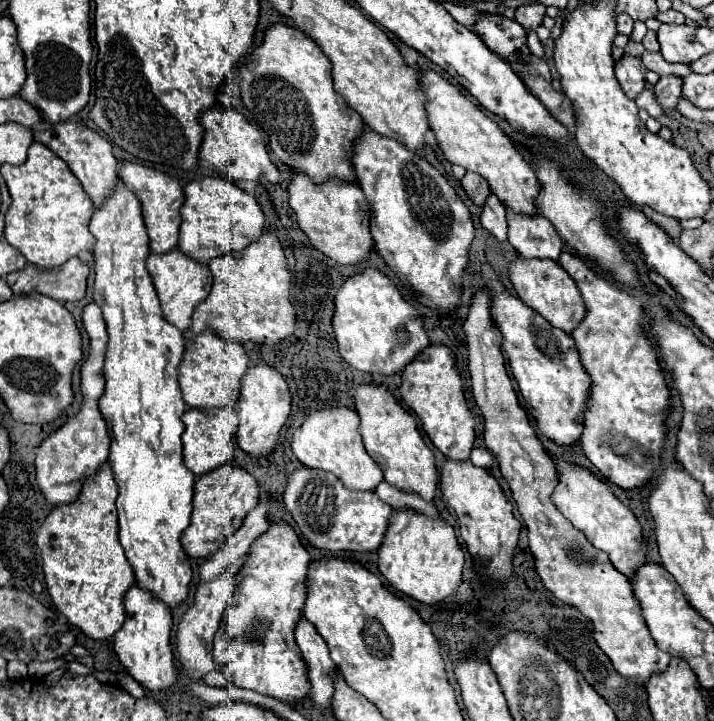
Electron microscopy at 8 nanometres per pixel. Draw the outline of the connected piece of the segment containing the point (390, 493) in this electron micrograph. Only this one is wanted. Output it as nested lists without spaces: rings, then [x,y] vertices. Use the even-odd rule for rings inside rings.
[[[385,481],[377,487],[375,495],[377,495],[383,503],[391,505],[395,511],[411,509],[411,511],[423,513],[423,515],[427,515],[427,517],[431,517],[431,519],[437,519],[437,517],[439,517],[439,513],[437,513],[437,509],[435,509],[435,505],[433,505],[433,503],[423,501],[419,495],[403,493],[403,491],[395,489],[395,487],[389,487],[389,483],[385,483]]]

